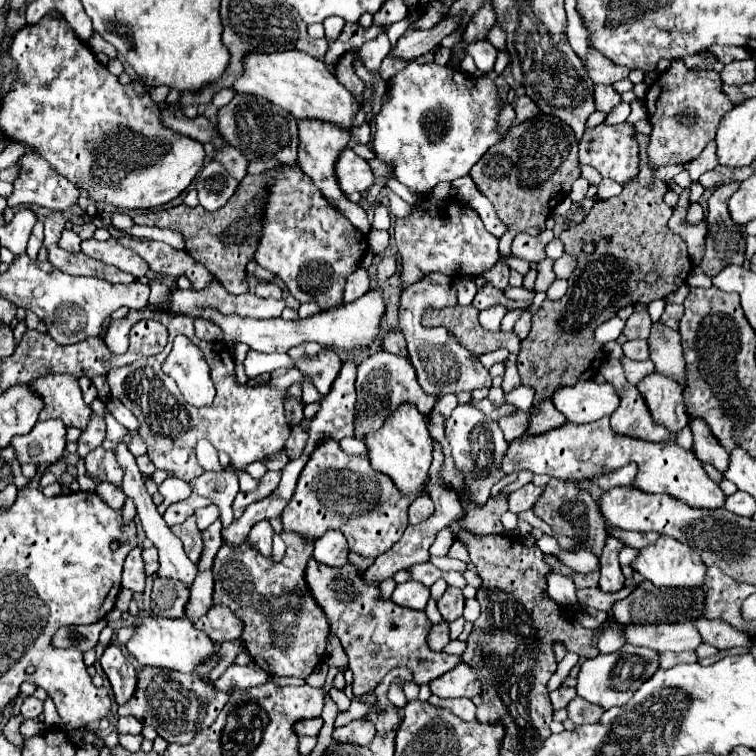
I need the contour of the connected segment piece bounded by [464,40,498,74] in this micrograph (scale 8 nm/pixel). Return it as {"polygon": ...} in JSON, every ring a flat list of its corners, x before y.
{"polygon":[[476,42,476,44,469,44,464,48,465,54,470,54,476,62,476,66,482,70,482,74,488,74,496,62,496,54,498,50,490,44,490,42]]}

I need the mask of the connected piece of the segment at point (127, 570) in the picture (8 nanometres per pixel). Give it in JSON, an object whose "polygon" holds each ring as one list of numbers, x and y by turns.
{"polygon":[[136,546,124,564,124,576,122,576,122,586,130,588,132,592,142,592,144,590,144,562,142,562,142,548]]}

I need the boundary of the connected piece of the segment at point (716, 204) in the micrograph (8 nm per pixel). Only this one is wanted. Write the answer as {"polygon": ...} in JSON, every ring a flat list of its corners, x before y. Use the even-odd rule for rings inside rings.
{"polygon":[[738,180,720,184,708,200,708,238,702,270,716,276,728,264,744,264,744,238,740,228,730,220,726,200,740,188]]}

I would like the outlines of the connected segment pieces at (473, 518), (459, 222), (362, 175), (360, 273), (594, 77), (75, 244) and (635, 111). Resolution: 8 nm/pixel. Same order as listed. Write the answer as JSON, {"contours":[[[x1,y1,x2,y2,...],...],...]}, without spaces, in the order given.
{"contours":[[[500,492,492,496,484,506,466,510,466,518,450,524,452,532,456,532,462,526,476,534,502,534,504,526,500,522,500,516,508,512,508,496,508,492]],[[422,196,422,202,412,208,412,214,404,220,396,220,394,238,402,260,400,270,400,292,410,286,410,282,418,282,432,272,442,272,446,276,476,276,496,264,498,254,498,238,492,236,478,214,458,200,442,200,436,202,428,196]],[[346,148,336,164,336,176,346,194,366,192,374,184,374,172,370,162,356,156,352,148]],[[358,268,354,274,351,274,347,278,342,304,360,298,368,288,370,288,370,274,368,274,368,268]],[[588,50,586,72,588,72,588,76,590,76,590,80,594,84,614,84,616,80,626,78,630,70,626,70,624,66,618,66,614,62,610,62,602,54,598,54,596,50]],[[64,230,58,246,64,248,64,250,68,250,68,252,80,252,80,238,78,238,74,232]],[[634,100,630,106,632,106,632,112,630,112,630,116,628,116,628,122,630,122,630,124,646,118,646,108,644,108,644,102,642,102,642,100]]]}

